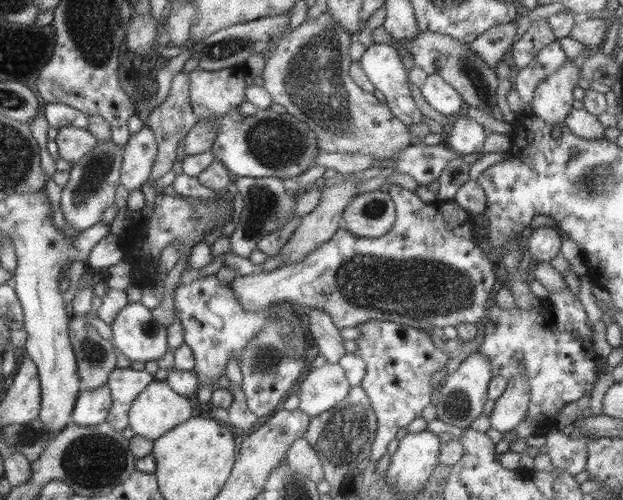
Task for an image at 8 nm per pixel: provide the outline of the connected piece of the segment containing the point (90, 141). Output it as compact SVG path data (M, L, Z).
M60 127L55 137L57 151L60 159L67 161L71 167L80 160L84 154L92 150L97 140L84 128Z

